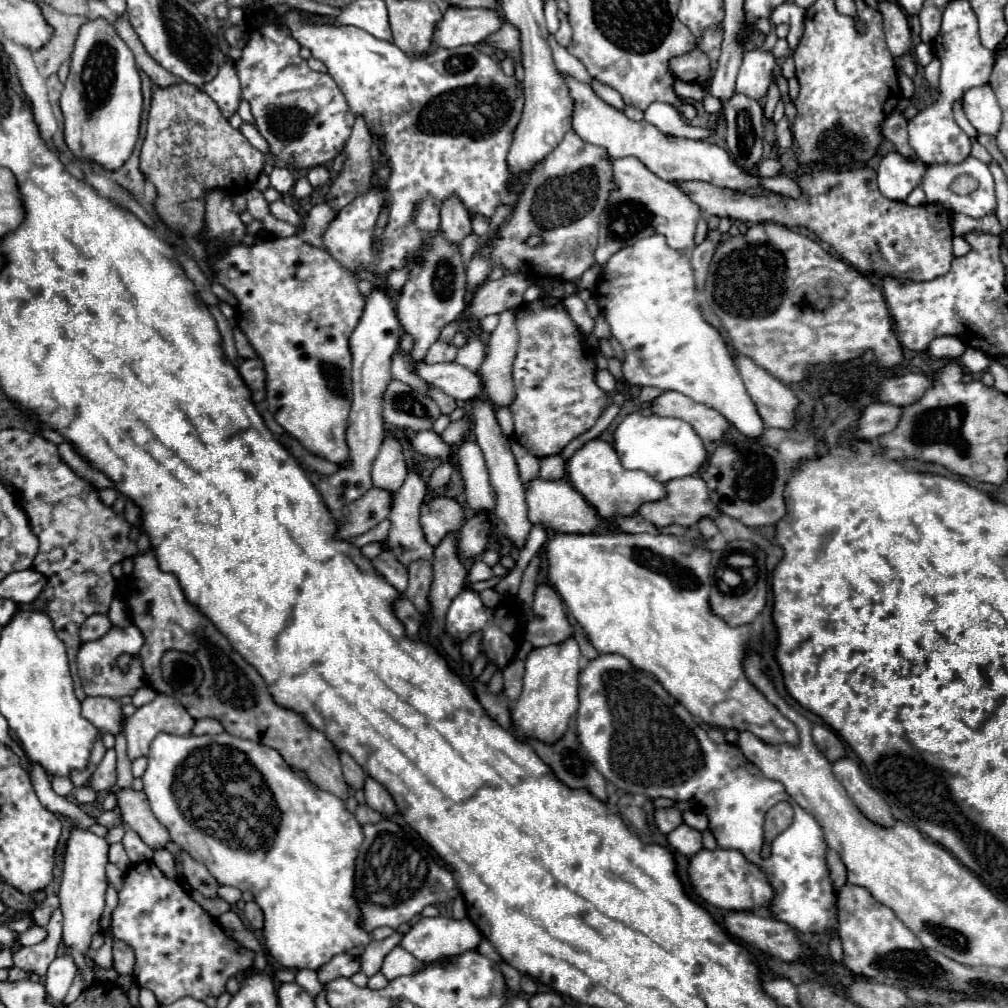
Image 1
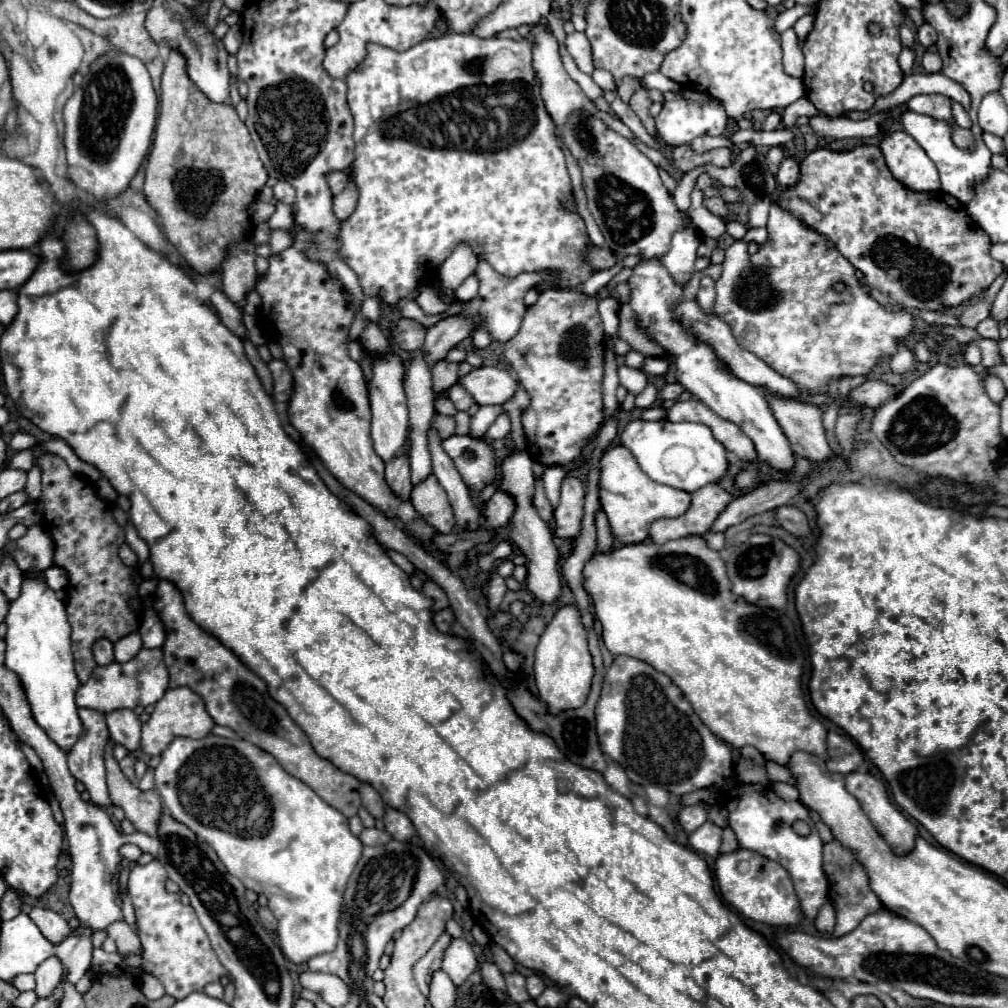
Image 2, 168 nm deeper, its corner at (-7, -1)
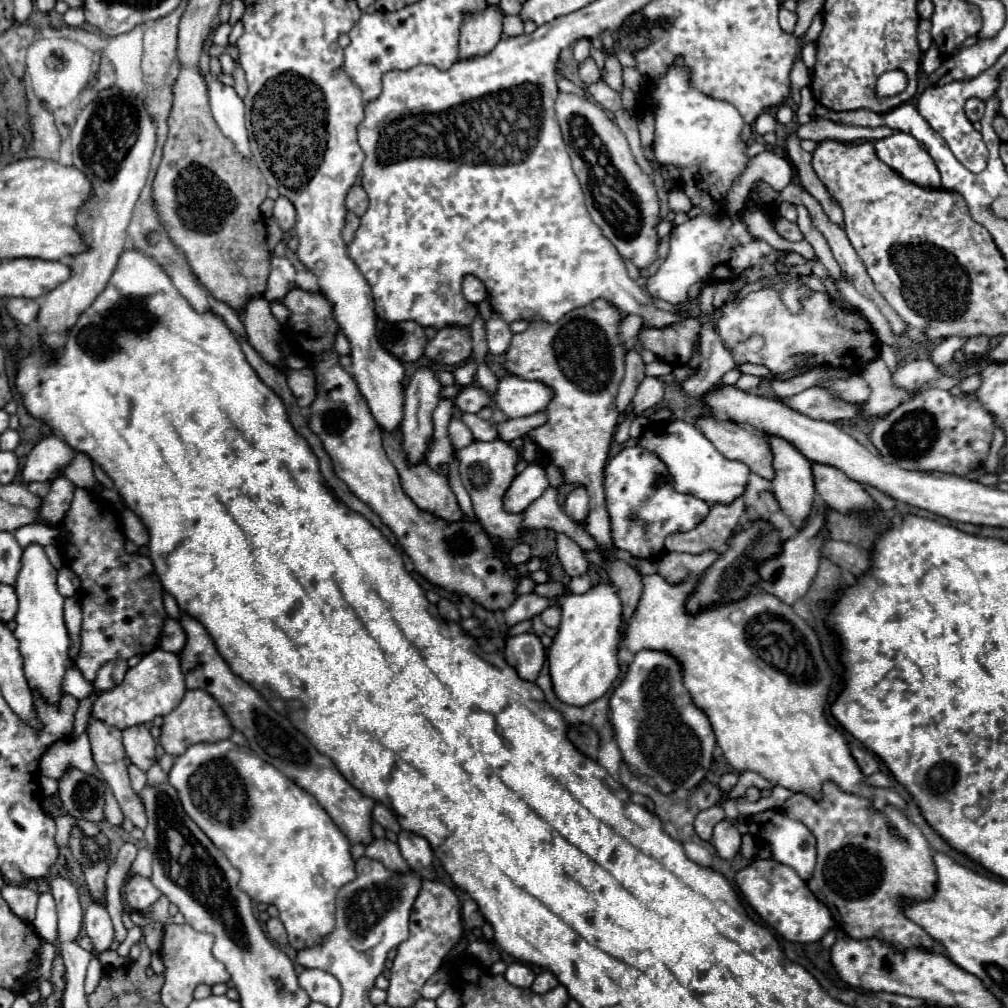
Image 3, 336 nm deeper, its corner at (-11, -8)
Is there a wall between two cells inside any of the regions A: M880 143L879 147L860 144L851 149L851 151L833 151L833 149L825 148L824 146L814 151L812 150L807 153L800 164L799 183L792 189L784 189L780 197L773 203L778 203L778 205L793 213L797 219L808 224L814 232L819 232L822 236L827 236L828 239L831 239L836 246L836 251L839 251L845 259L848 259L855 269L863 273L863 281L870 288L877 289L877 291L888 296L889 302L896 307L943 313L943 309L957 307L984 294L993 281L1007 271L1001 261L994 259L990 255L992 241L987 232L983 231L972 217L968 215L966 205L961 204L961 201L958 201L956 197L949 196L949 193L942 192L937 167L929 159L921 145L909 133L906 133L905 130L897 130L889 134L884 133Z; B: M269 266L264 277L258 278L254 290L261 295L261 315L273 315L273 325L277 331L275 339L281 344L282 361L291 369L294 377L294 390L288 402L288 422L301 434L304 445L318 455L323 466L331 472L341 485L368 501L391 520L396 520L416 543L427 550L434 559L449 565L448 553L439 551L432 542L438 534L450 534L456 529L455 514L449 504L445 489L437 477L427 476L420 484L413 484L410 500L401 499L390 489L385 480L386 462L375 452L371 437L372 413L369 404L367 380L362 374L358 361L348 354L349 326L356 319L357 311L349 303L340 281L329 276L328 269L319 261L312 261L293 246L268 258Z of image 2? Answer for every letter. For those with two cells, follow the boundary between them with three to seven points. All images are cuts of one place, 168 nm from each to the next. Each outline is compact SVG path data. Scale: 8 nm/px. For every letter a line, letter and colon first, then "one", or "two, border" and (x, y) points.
A: two, border (879, 146), (888, 170), (906, 187), (918, 191), (940, 190)
B: two, border (410, 500), (412, 506), (438, 533)

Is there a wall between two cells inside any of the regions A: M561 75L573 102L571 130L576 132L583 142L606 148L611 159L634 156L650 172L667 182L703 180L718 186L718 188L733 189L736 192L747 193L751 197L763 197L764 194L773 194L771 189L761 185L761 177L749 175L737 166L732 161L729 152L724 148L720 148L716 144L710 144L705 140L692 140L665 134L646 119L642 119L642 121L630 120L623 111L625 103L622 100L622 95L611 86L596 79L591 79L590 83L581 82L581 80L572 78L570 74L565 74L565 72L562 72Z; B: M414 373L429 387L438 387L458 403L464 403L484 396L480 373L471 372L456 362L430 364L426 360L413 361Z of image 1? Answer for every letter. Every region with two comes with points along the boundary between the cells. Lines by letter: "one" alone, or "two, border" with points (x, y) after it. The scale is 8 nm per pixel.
A: two, border (590, 83), (589, 85), (596, 94), (607, 103), (622, 110)
B: one

